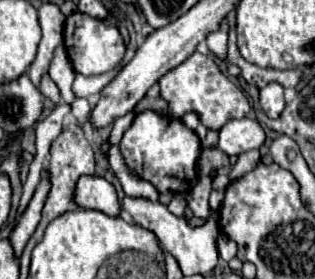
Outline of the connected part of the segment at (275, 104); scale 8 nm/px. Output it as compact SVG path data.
M276 82L260 88L260 106L268 118L278 118L284 110L284 88Z

